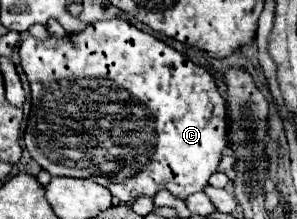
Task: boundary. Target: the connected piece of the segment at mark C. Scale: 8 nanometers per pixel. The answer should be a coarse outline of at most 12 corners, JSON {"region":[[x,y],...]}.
{"region":[[124,18],[20,44],[24,144],[120,202],[200,192],[214,78]]}

